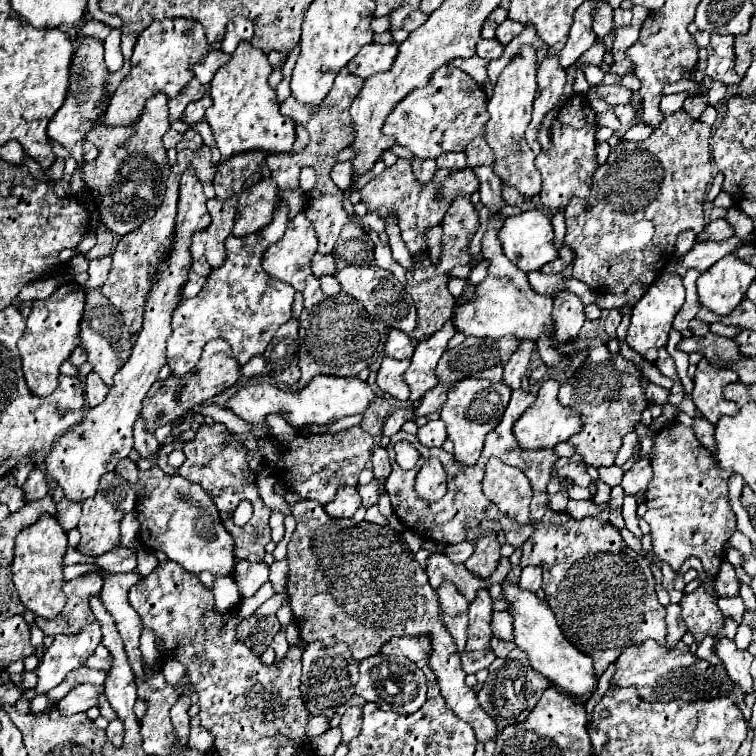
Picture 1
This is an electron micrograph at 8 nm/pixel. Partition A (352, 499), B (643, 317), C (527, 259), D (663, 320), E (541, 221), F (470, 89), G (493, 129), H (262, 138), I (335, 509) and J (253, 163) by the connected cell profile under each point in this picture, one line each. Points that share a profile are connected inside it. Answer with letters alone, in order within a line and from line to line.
A I
B D
C E
F
G
H
J

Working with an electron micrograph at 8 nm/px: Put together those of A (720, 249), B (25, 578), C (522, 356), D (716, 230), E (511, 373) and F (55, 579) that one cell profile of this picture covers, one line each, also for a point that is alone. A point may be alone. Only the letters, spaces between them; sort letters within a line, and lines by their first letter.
A
B F
C E
D

